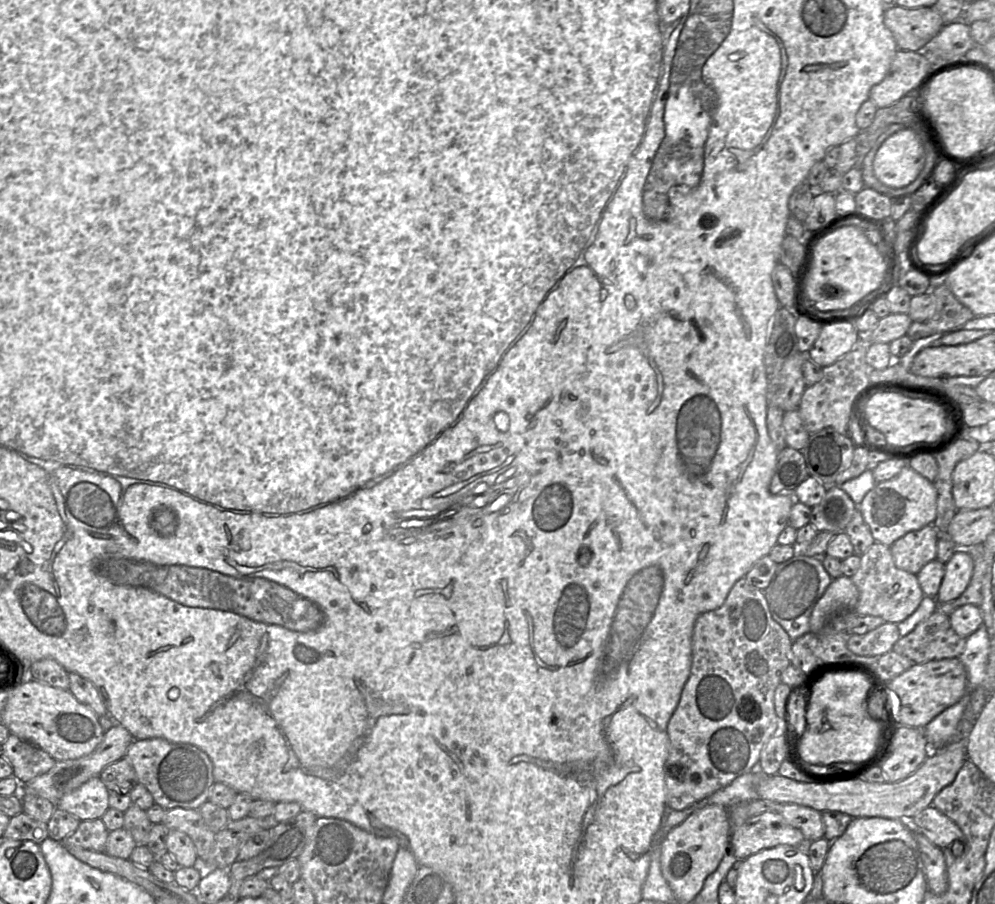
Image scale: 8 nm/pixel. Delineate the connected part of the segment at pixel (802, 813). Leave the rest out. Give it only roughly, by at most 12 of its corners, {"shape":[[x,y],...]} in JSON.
{"shape":[[793,803],[775,812],[803,833],[806,843],[824,837],[821,812]]}

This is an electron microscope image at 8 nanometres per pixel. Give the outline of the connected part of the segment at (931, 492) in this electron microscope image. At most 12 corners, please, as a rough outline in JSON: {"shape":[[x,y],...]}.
{"shape":[[907,465],[858,508],[891,546],[933,525],[937,490]]}

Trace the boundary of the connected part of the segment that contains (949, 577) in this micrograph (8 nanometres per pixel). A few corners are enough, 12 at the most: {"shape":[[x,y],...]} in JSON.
{"shape":[[957,548],[945,565],[937,603],[959,597],[974,570],[972,556]]}

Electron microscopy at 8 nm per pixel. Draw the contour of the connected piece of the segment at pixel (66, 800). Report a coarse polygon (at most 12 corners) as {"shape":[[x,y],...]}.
{"shape":[[99,776],[64,795],[57,808],[79,820],[100,819],[109,790]]}

